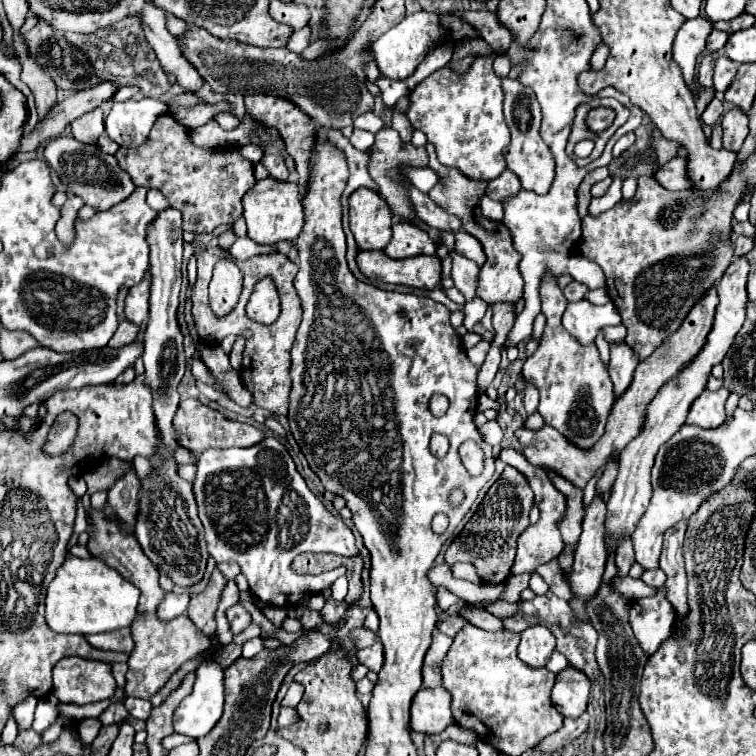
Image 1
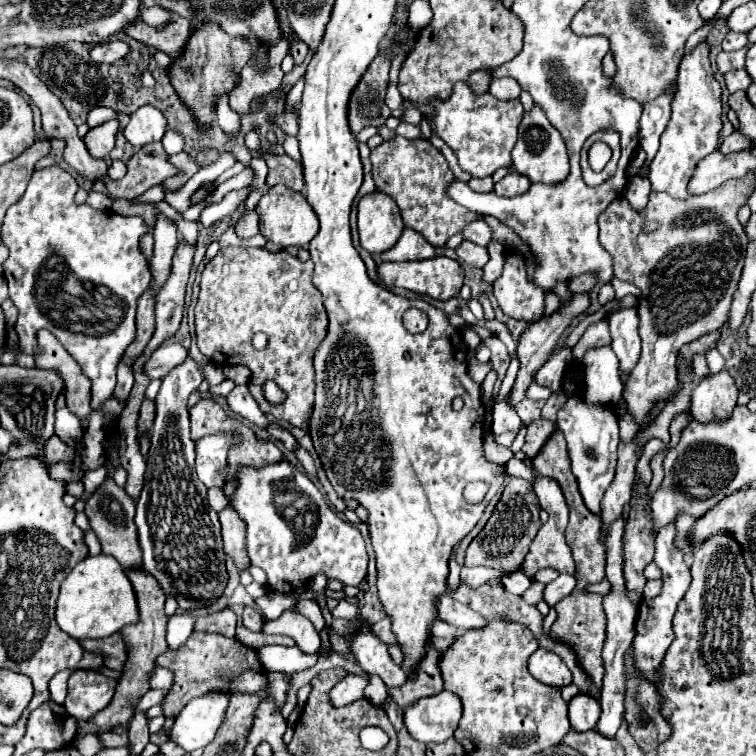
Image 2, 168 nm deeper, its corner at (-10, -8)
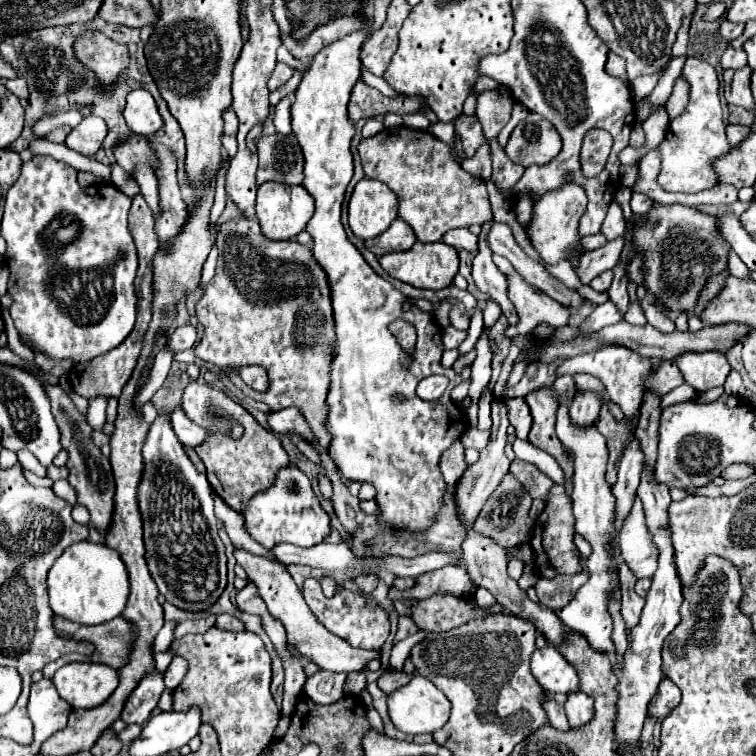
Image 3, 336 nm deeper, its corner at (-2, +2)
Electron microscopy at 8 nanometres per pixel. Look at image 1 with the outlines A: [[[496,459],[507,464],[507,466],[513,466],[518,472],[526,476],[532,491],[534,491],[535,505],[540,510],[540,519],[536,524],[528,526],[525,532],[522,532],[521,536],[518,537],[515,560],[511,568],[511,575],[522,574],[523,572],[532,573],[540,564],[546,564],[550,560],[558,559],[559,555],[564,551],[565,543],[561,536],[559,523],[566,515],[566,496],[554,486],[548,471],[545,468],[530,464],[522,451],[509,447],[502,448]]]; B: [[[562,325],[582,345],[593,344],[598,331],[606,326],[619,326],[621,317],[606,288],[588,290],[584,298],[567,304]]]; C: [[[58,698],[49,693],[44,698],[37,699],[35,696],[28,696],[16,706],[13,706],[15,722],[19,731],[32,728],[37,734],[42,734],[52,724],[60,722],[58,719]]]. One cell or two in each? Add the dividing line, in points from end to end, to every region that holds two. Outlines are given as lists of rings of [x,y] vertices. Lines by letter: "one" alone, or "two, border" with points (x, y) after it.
A: one
B: two, border (584, 298), (595, 305), (610, 301)
C: two, border (38, 699), (33, 710), (31, 727)

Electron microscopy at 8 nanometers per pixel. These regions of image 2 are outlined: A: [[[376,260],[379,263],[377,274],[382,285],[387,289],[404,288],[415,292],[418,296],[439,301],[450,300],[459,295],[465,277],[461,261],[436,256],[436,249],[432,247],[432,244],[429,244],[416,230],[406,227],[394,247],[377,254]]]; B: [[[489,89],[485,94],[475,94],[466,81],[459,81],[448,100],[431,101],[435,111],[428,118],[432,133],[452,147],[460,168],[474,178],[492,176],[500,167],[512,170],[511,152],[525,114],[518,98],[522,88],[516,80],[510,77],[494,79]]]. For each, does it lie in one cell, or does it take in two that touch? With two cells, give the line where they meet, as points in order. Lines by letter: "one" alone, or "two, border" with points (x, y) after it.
A: two, border (435, 256), (426, 259), (381, 260), (378, 262)
B: two, border (488, 91), (498, 99), (518, 99)

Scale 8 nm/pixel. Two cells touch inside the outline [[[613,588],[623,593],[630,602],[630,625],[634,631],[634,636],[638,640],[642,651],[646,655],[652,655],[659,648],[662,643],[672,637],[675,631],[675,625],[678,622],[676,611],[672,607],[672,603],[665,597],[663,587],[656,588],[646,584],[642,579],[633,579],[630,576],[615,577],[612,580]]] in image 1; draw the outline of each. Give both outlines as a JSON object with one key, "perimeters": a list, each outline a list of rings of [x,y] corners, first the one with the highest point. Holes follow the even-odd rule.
{"perimeters":[[[[630,576],[615,577],[612,580],[613,588],[623,593],[629,600],[641,600],[641,598],[648,598],[655,596],[658,593],[658,589],[654,586],[646,584],[642,579],[633,579]]],[[[659,587],[655,596],[630,602],[630,625],[646,655],[657,652],[672,637],[677,622],[676,611],[665,597],[663,587]]]]}

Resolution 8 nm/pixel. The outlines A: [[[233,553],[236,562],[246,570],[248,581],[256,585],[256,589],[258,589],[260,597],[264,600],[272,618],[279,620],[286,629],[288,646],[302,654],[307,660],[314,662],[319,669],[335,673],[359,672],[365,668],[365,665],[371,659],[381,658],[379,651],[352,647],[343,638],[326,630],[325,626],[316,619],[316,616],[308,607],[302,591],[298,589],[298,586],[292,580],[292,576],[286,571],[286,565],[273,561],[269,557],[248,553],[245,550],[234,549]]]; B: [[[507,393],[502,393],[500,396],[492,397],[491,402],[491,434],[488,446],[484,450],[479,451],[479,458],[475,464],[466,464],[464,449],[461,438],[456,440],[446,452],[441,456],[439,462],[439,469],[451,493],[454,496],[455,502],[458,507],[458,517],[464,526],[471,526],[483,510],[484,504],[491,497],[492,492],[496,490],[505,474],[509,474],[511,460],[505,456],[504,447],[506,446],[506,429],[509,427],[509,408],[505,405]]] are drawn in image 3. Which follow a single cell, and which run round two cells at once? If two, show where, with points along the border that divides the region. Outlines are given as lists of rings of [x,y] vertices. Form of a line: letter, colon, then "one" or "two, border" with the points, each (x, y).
A: one
B: two, border (468, 465), (454, 485), (454, 496)

